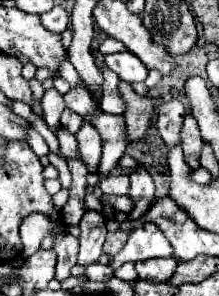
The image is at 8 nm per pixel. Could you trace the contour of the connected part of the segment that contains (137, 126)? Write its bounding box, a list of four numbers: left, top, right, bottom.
[120,81,156,141]

